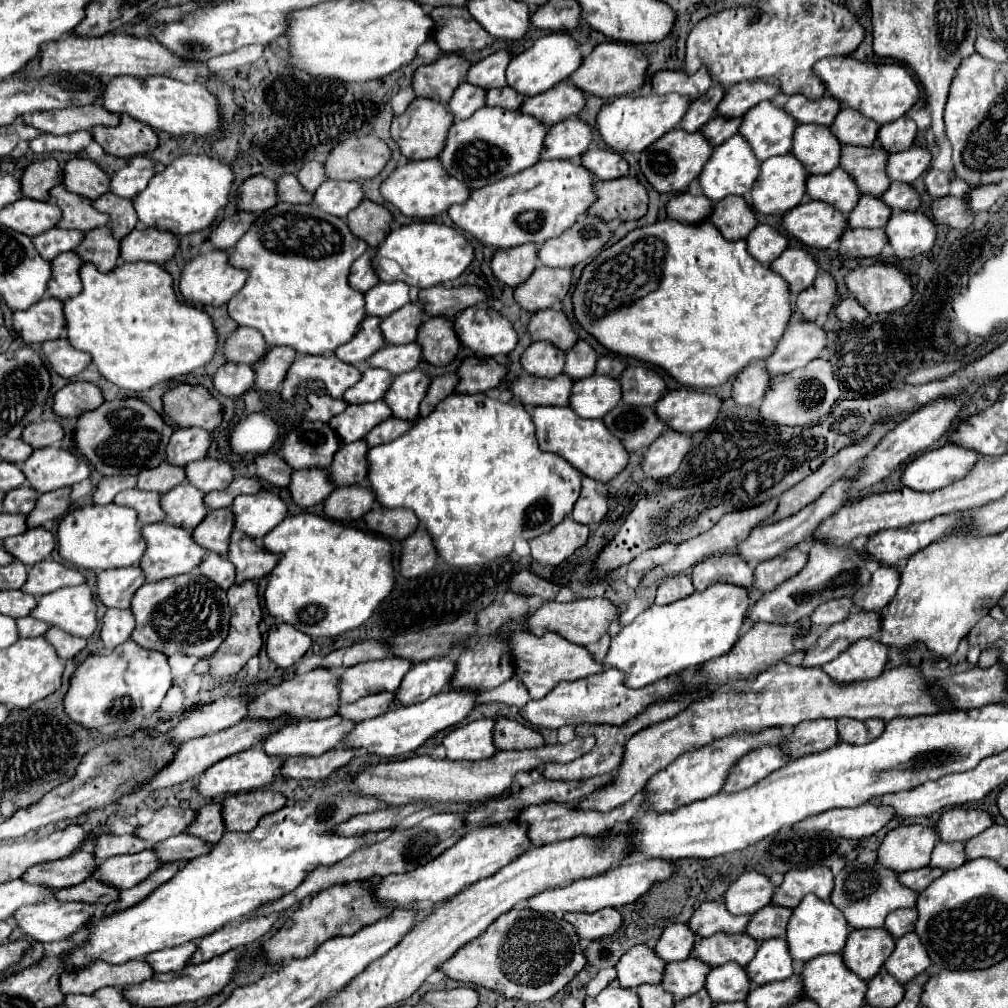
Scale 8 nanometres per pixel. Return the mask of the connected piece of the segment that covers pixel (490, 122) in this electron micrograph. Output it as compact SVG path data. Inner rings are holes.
M479 108L467 120L455 120L443 152L439 160L449 176L455 176L467 188L483 188L491 182L513 176L525 168L531 168L539 160L539 152L543 150L543 138L547 128L537 122L533 116L521 114L517 110L503 108ZM457 164L457 170L455 170Z

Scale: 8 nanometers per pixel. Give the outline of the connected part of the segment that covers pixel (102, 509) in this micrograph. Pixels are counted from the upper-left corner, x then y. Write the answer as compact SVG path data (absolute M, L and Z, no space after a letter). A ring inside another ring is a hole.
M91 504L71 510L59 522L57 550L67 564L99 572L99 570L125 568L137 564L145 552L145 544L141 538L141 526L131 508L117 504L107 504L107 506Z

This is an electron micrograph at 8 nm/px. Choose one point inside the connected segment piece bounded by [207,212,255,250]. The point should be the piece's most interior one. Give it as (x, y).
(223, 237)

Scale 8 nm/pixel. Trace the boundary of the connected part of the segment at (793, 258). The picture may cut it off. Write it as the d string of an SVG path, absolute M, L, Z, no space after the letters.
M787 248L773 264L771 270L779 274L787 284L791 292L791 302L795 296L809 288L817 276L817 262L811 252L805 248Z

